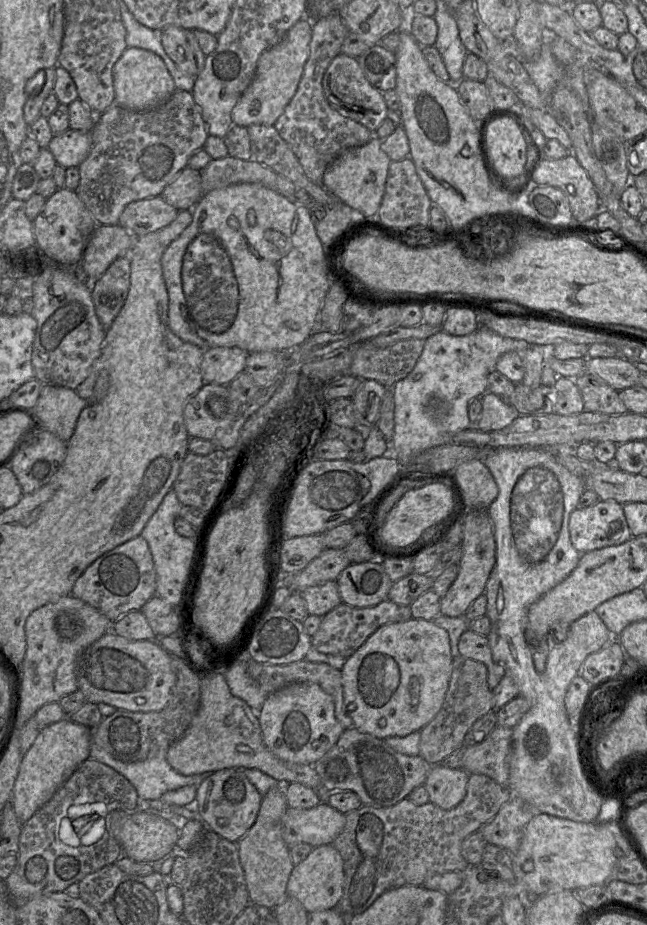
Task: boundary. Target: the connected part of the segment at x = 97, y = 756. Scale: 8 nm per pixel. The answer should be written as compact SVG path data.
M93 741L89 758L103 763L124 776L135 788L139 799L159 799L166 792L199 784L211 773L182 775L176 772L165 757L153 757L137 762L123 762Z

